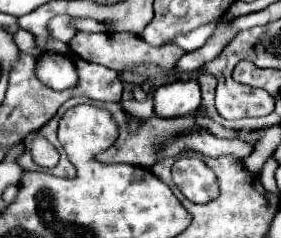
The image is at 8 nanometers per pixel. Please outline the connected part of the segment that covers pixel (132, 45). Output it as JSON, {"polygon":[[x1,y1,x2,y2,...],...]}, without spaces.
{"polygon":[[78,32,72,42,70,48,74,54,78,54,82,60,86,62,94,62,94,64,102,64,106,68,112,68,116,72,122,72,124,68,130,68,134,64,140,62,150,62,150,64,158,64,158,66,176,66,176,62,184,56,184,50,174,46,174,44,166,44,166,46,150,46,146,44,140,36,130,34,130,32,112,32,112,34,92,34,92,32]]}

